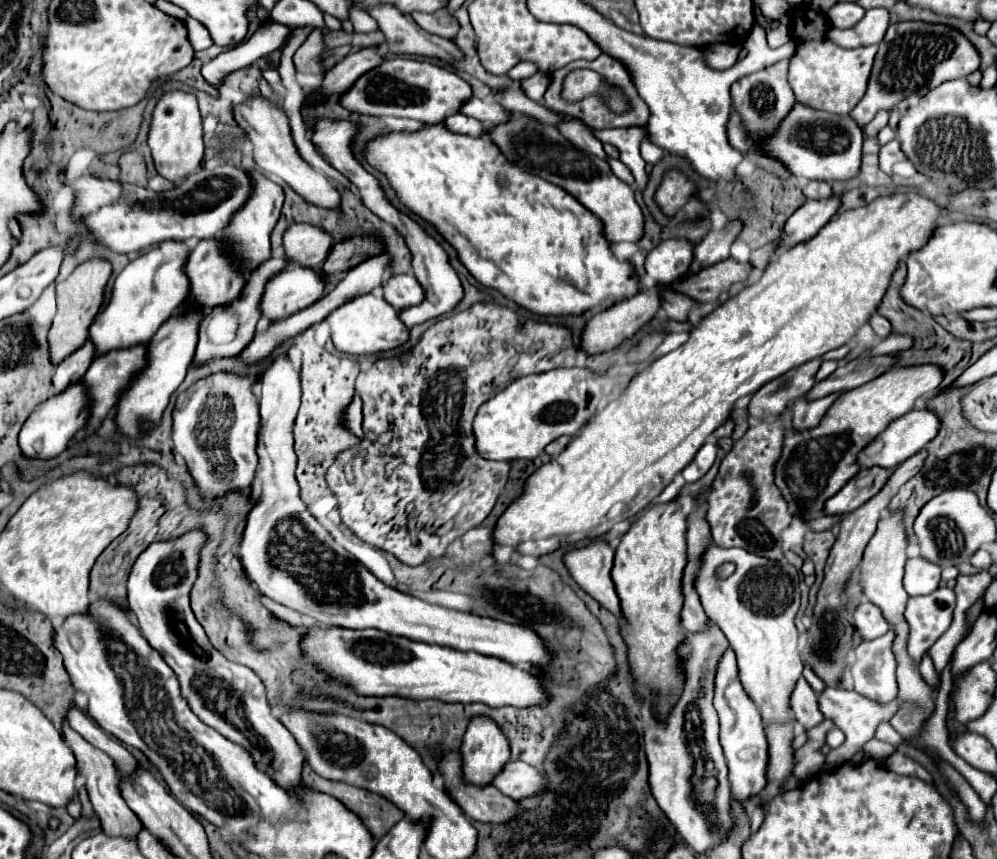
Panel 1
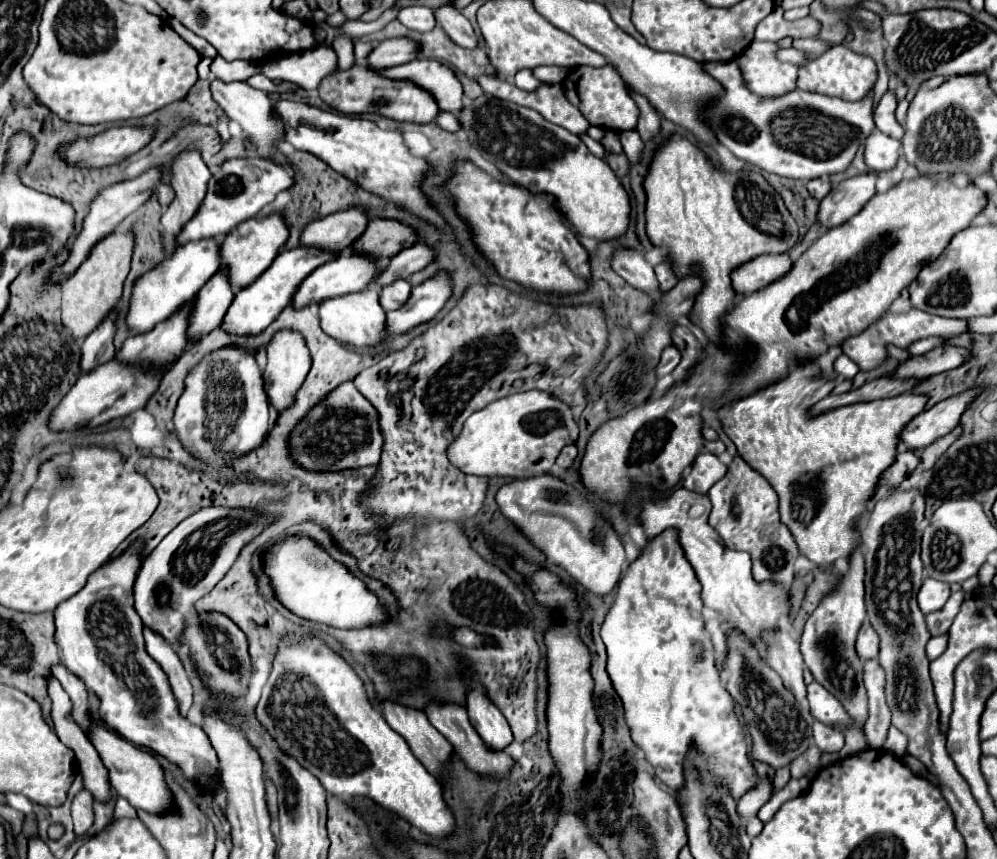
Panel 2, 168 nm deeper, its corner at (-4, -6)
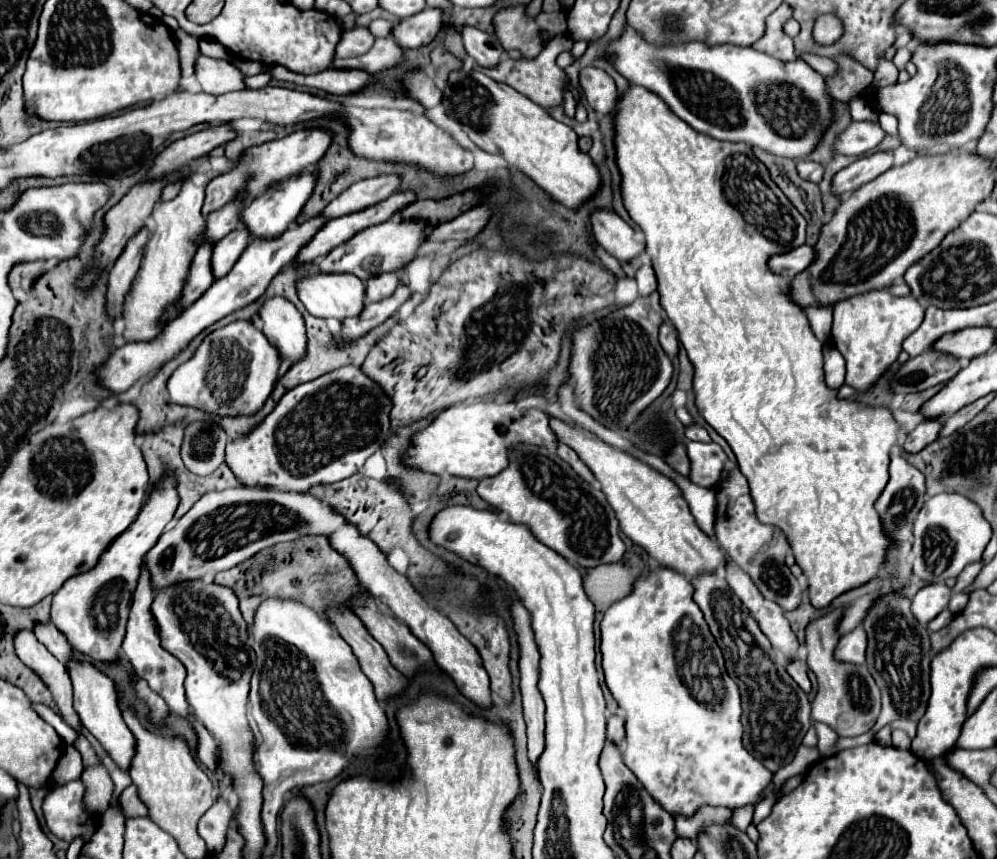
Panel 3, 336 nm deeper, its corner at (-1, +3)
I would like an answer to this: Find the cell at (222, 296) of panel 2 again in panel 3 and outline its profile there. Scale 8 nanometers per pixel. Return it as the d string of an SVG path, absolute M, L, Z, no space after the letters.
M239 226L231 234L227 234L221 242L217 242L217 246L213 246L211 270L215 280L229 274L229 270L235 266L237 258L243 254L247 244L249 244L249 234L245 232L245 226Z

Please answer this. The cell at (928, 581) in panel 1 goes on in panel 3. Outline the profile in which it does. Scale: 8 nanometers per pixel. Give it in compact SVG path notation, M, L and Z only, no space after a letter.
M931 582L927 586L923 586L915 596L913 596L913 604L911 610L915 614L915 618L927 626L941 610L947 608L951 598L951 590L945 582Z

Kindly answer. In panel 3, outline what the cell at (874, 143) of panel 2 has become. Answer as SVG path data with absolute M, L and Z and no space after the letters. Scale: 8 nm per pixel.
M871 120L853 122L839 136L839 140L835 144L835 152L847 154L847 156L863 156L863 154L875 150L883 138L885 138L885 132L879 126L879 122L871 122Z

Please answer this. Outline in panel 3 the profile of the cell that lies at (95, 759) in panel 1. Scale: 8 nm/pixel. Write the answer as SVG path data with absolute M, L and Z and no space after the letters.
M23 630L21 634L17 634L17 656L49 686L61 718L77 734L81 734L83 726L79 722L77 712L73 710L71 678L65 666L61 666L61 662L57 662L57 658L53 658L53 654L49 654L49 650L45 650L45 646L41 646L35 634L29 630Z

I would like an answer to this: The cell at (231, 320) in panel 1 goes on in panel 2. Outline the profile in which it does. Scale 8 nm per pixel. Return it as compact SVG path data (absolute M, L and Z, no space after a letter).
M300 245L296 249L284 249L278 253L278 257L274 259L274 263L248 287L240 289L224 317L222 329L234 335L258 335L262 333L278 315L280 311L292 301L292 295L296 293L296 289L300 287L300 283L320 265L324 265L326 261L330 261L332 257L336 257L334 251L326 251L326 249L316 249L316 247L306 247Z

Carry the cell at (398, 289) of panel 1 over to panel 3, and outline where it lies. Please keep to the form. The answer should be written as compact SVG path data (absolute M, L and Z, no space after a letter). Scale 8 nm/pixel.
M395 272L381 274L381 276L369 280L367 298L369 298L369 302L377 302L377 300L383 300L383 298L389 298L395 292L397 286L399 286L399 278L397 278Z

